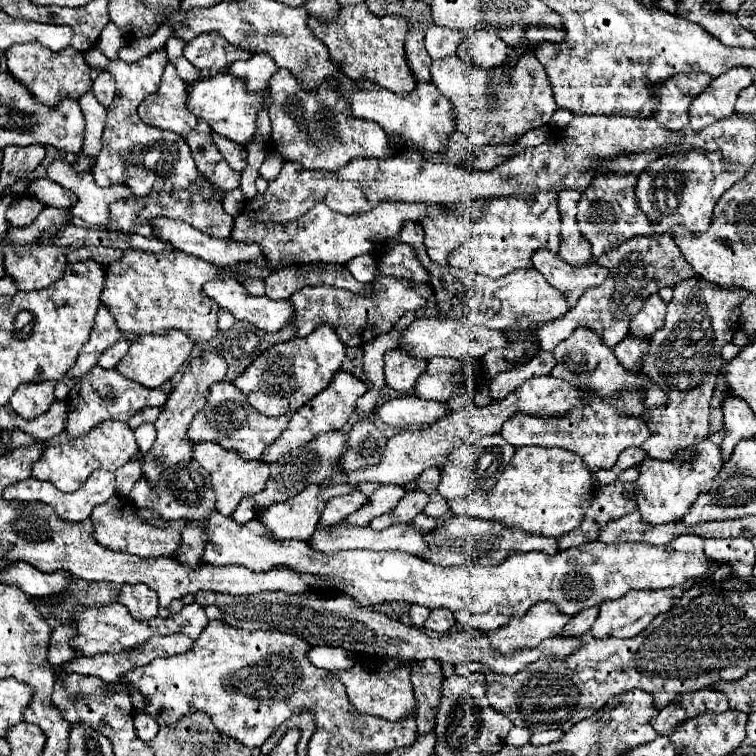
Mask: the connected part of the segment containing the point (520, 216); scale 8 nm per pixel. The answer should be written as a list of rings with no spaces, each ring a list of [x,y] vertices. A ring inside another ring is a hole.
[[[538,192],[534,196],[492,198],[482,218],[470,226],[466,240],[450,254],[448,264],[454,268],[470,268],[488,278],[500,278],[518,268],[532,268],[532,254],[540,248],[558,252],[560,212],[556,208],[556,192]]]

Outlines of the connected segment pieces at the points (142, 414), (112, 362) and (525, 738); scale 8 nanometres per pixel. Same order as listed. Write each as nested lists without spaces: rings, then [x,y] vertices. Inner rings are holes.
[[[160,406],[160,408],[142,408],[140,412],[136,412],[136,416],[132,416],[132,418],[128,420],[128,426],[130,426],[130,428],[136,428],[136,426],[140,426],[140,424],[144,424],[144,422],[154,424],[162,410],[164,410],[162,406]]]
[[[120,340],[120,342],[116,342],[114,346],[110,346],[102,356],[100,356],[100,360],[98,360],[98,366],[102,366],[102,368],[114,368],[120,360],[122,360],[122,356],[128,352],[128,342],[124,342],[124,340]]]
[[[512,728],[508,732],[508,738],[506,738],[506,744],[510,746],[524,746],[524,744],[530,744],[530,730],[528,728]]]

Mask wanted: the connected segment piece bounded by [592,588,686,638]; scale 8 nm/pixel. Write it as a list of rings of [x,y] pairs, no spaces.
[[[664,588],[664,590],[652,590],[652,592],[628,592],[620,600],[604,600],[604,604],[598,606],[598,616],[592,626],[594,638],[630,638],[640,634],[658,614],[668,612],[674,598],[680,598],[686,588]]]

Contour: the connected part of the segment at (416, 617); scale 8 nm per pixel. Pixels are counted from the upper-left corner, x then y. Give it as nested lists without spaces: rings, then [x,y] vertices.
[[[418,604],[410,606],[410,620],[412,620],[412,624],[414,624],[414,626],[418,626],[418,628],[422,628],[422,626],[424,626],[424,622],[426,622],[428,614],[430,614],[430,610],[428,610],[426,606],[418,606]]]

